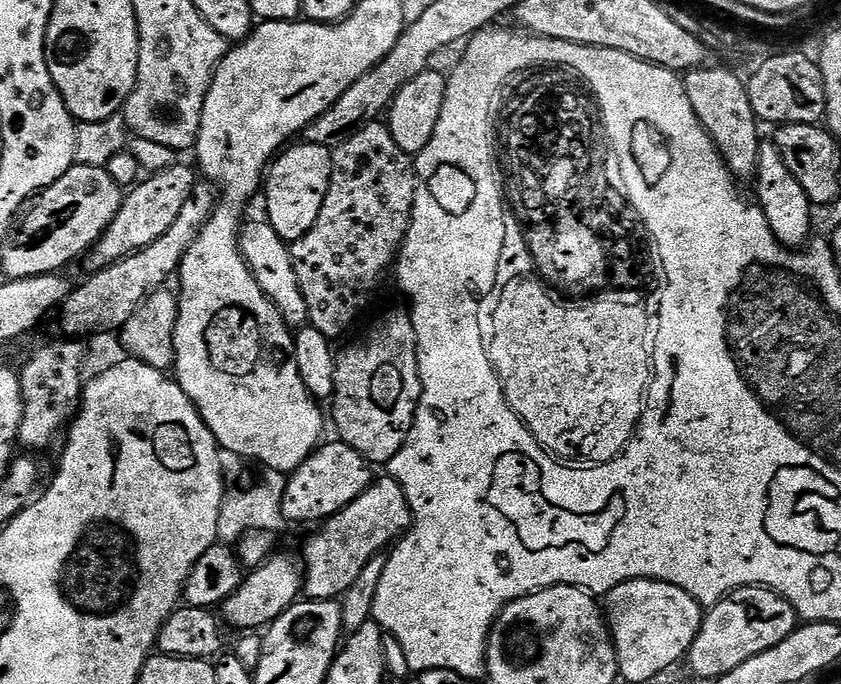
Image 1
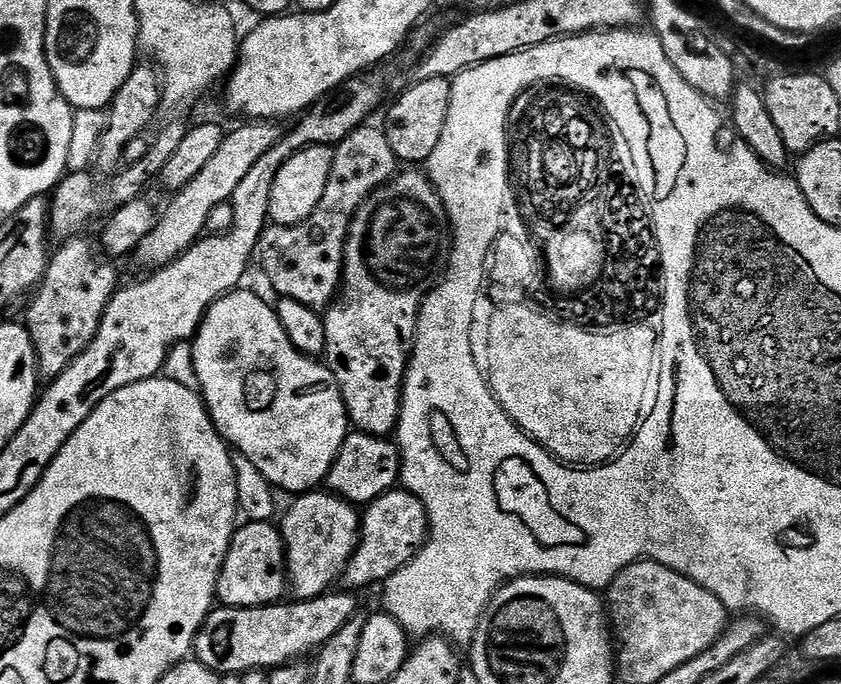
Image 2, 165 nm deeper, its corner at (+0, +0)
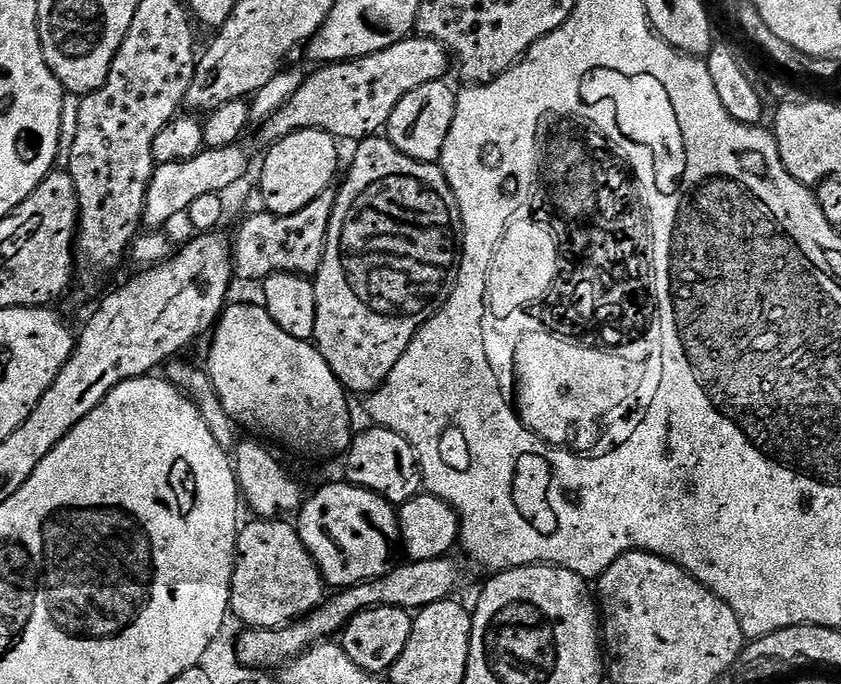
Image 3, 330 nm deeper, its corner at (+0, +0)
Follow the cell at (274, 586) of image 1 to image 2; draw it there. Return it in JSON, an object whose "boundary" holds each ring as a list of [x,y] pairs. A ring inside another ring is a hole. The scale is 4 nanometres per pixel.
{"boundary":[[[313,490],[295,497],[284,521],[278,527],[284,539],[284,558],[288,570],[288,586],[297,600],[323,596],[341,579],[362,535],[362,516],[357,505],[327,490]]]}

